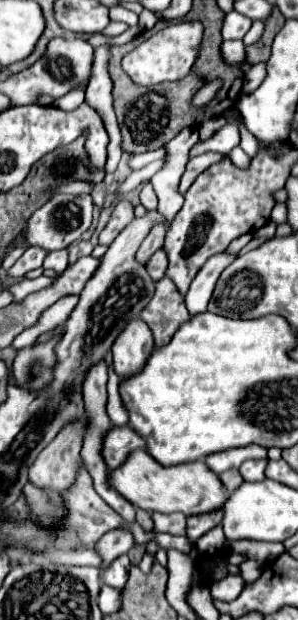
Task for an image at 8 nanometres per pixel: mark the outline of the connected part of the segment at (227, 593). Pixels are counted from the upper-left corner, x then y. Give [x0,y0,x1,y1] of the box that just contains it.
[208,574,245,601]

